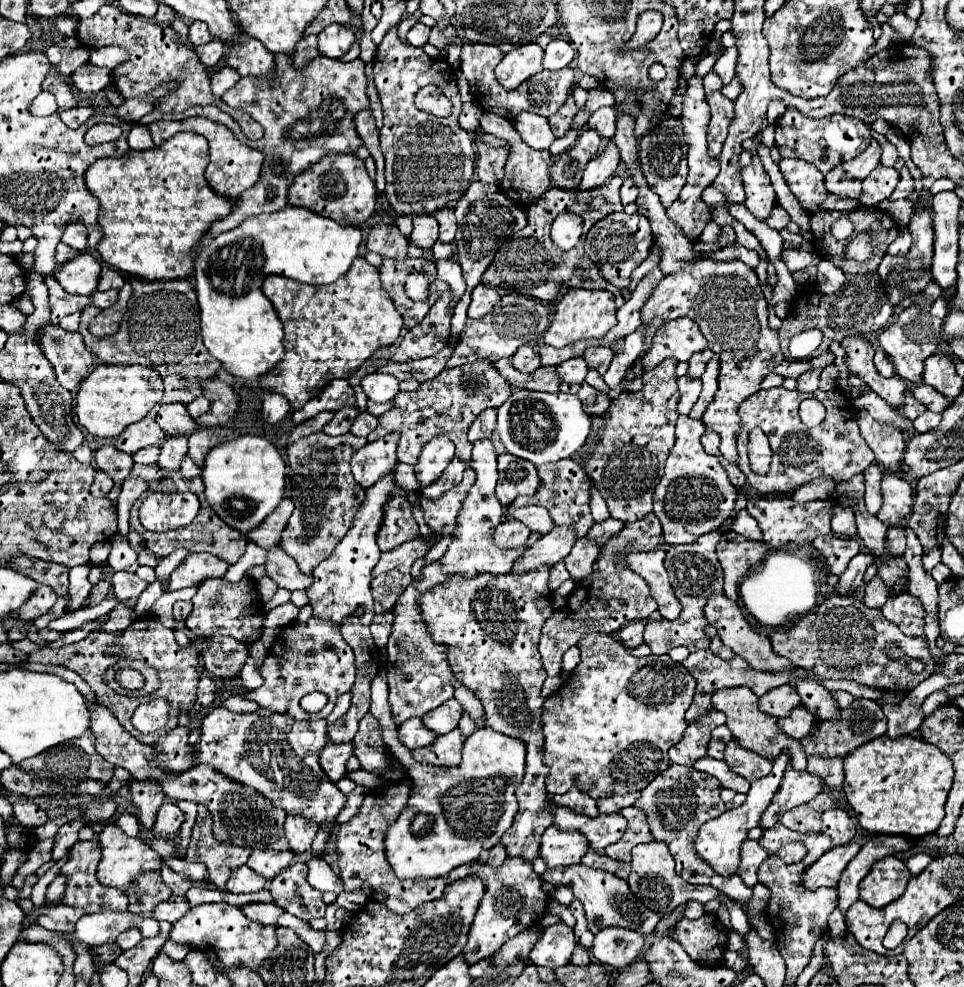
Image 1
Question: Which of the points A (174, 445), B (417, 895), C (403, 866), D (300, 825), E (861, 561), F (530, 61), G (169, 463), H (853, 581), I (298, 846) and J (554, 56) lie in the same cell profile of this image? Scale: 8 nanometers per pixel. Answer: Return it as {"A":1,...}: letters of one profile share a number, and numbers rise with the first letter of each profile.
{"A":1,"B":2,"C":3,"D":4,"E":5,"F":6,"G":1,"H":5,"I":4,"J":7}

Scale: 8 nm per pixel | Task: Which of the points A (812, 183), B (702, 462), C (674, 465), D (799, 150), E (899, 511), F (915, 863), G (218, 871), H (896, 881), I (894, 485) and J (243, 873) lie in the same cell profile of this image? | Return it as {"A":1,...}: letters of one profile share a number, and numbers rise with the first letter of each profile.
{"A":1,"B":2,"C":2,"D":3,"E":4,"F":5,"G":6,"H":7,"I":4,"J":8}

